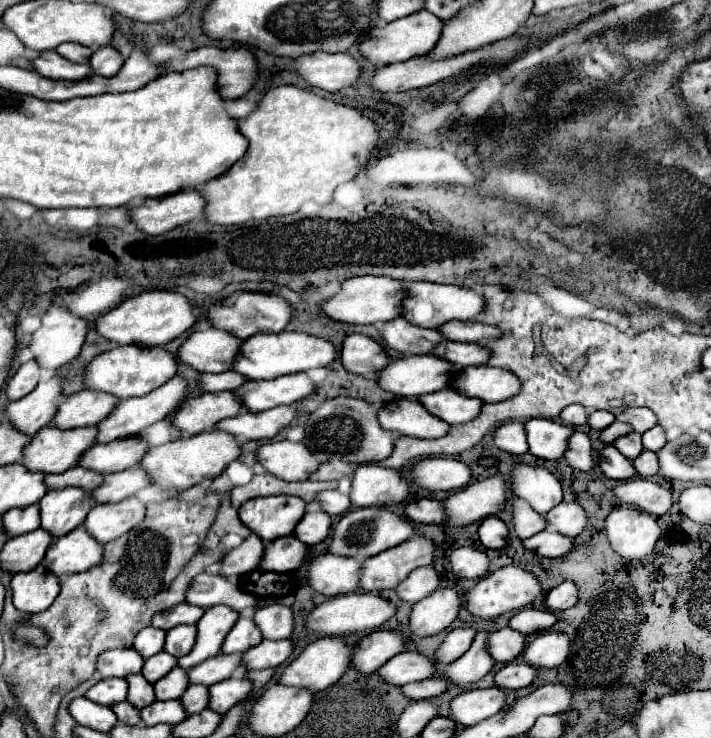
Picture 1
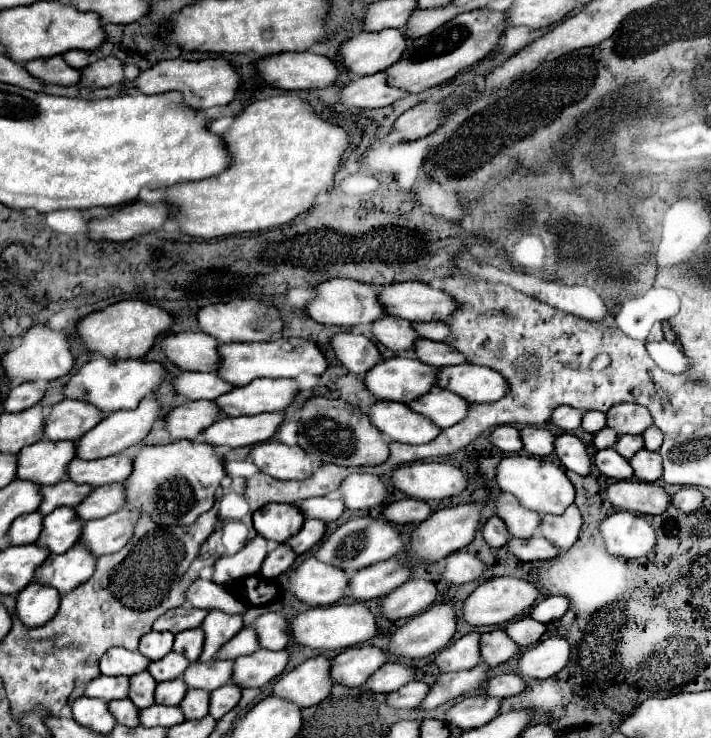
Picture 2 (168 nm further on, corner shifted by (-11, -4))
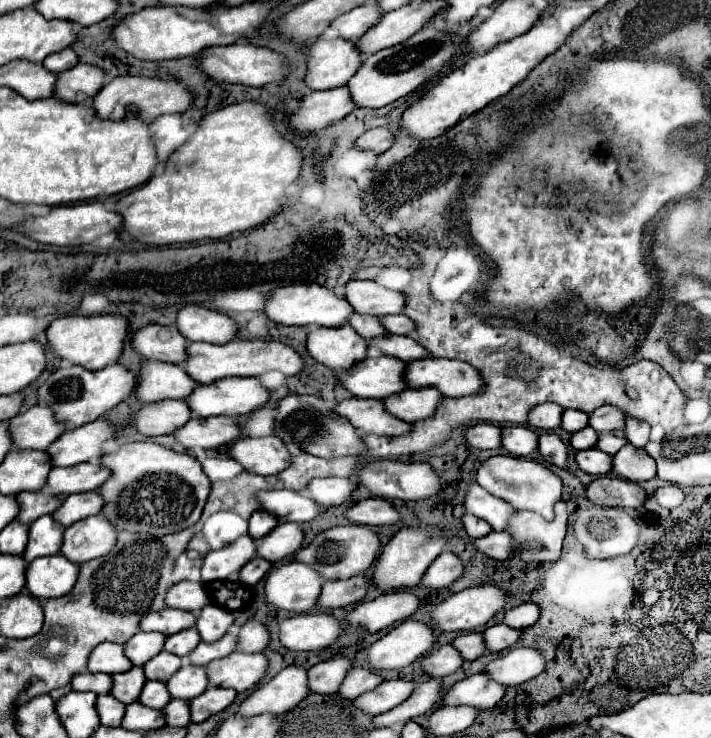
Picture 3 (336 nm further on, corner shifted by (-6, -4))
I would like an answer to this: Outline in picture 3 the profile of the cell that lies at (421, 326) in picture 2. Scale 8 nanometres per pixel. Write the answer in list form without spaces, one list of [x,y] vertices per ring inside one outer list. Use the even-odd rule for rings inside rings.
[[[398,314],[398,316],[386,316],[382,318],[382,324],[386,326],[386,330],[390,334],[402,334],[402,336],[410,336],[416,332],[416,324],[406,316],[406,314]]]

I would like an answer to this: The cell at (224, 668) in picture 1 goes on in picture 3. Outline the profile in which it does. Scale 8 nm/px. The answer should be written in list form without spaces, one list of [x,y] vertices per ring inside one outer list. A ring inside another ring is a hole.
[[[188,657],[181,658],[181,667],[178,674],[174,674],[168,680],[168,690],[172,694],[172,698],[182,698],[182,700],[190,700],[200,696],[208,686],[208,676],[206,676],[206,668],[202,666],[194,666]]]

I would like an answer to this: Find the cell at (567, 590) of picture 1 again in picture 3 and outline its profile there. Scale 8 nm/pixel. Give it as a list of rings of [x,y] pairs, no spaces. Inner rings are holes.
[[[528,602],[528,604],[522,604],[522,606],[506,612],[504,624],[512,626],[512,628],[518,628],[518,630],[524,630],[524,628],[536,624],[538,618],[540,618],[540,606]]]

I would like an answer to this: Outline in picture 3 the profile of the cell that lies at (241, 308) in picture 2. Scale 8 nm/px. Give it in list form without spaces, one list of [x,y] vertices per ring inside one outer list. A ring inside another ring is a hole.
[[[186,304],[178,312],[176,328],[190,342],[210,342],[226,344],[232,342],[238,334],[238,324],[228,314],[222,314],[214,308],[204,308],[198,304]]]

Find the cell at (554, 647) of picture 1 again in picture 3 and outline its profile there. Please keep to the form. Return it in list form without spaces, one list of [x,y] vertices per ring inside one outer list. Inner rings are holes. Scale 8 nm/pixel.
[[[512,648],[486,666],[486,674],[504,686],[518,686],[542,674],[546,668],[542,652],[534,648]]]

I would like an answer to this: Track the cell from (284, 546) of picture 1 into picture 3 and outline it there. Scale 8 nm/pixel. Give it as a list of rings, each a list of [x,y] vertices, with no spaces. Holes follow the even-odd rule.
[[[256,556],[256,558],[252,558],[252,560],[240,570],[240,582],[252,588],[252,586],[256,586],[256,584],[270,572],[270,568],[272,568],[272,562]]]

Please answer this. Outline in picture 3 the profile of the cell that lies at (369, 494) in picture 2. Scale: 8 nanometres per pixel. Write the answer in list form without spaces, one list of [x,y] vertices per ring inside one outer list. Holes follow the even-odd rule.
[[[314,478],[306,488],[306,494],[314,498],[320,506],[342,506],[352,500],[356,484],[350,478]]]

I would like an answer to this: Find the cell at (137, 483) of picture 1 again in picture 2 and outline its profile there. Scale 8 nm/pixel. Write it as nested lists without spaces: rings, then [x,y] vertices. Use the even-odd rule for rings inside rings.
[[[107,484],[93,488],[91,494],[75,506],[75,514],[81,520],[93,520],[103,518],[107,514],[117,512],[121,506],[125,506],[125,488],[123,484]]]

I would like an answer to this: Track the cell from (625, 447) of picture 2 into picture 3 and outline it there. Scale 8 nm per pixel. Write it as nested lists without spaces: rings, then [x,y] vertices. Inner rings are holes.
[[[620,430],[620,432],[606,432],[606,434],[600,434],[600,438],[598,438],[598,450],[604,450],[606,454],[616,454],[622,446],[626,446],[628,444],[628,440],[626,440],[626,434]]]

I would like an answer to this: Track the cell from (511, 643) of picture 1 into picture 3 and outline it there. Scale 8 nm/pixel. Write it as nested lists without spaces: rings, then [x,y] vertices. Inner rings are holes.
[[[468,632],[464,636],[458,636],[452,644],[462,654],[464,660],[478,660],[480,656],[484,656],[484,650],[486,650],[482,632]]]

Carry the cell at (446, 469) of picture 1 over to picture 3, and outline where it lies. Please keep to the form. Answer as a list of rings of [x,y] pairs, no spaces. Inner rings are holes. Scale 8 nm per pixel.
[[[378,460],[370,462],[360,472],[360,482],[380,498],[394,498],[394,500],[424,500],[432,498],[440,492],[440,476],[436,470],[426,462],[396,462],[396,460]]]

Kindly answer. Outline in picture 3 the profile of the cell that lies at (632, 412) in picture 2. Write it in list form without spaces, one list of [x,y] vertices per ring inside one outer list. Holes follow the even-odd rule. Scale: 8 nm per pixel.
[[[602,406],[590,414],[588,424],[596,428],[596,432],[614,432],[622,430],[624,422],[626,422],[626,412],[622,412],[622,408],[618,410],[618,406]]]

